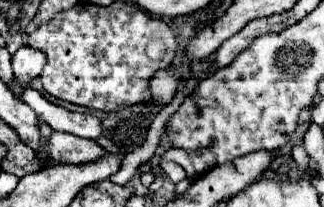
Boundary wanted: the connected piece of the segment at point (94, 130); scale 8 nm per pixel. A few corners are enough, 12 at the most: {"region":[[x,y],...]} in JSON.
{"region":[[32,85],[20,99],[54,131],[114,139],[98,117],[54,105]]}

